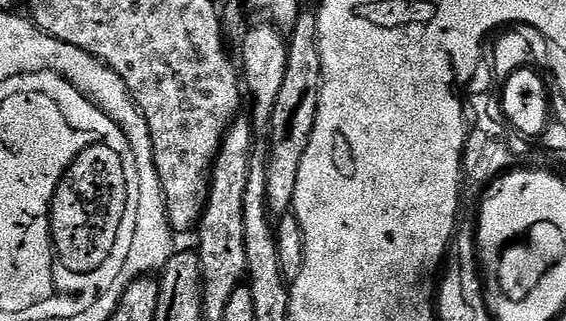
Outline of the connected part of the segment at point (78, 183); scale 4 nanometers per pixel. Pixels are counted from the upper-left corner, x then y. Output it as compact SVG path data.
M106 143L88 146L69 164L56 188L49 212L51 233L57 239L67 267L87 271L105 259L123 209L123 174L119 155Z

